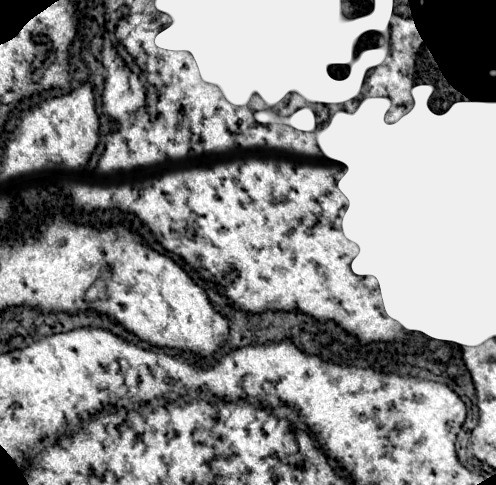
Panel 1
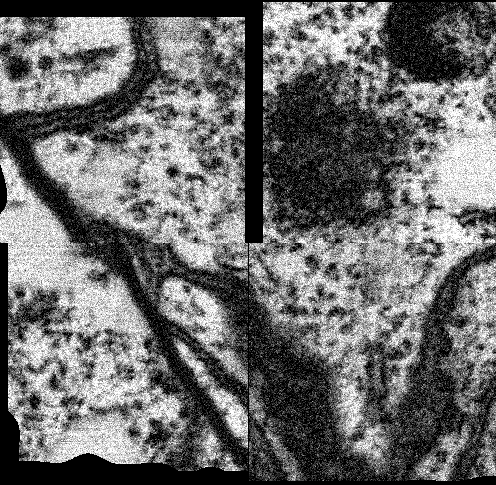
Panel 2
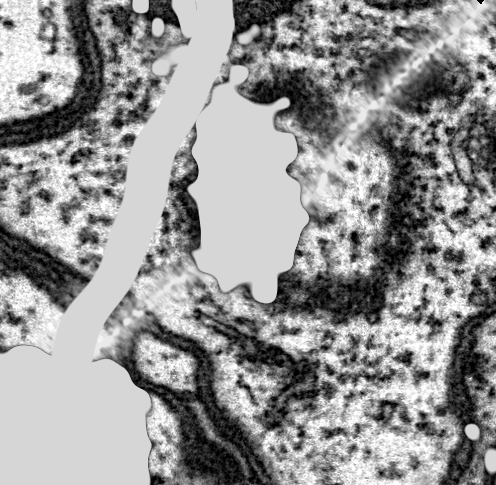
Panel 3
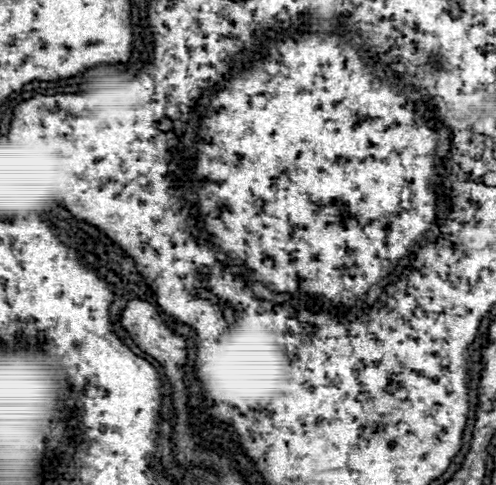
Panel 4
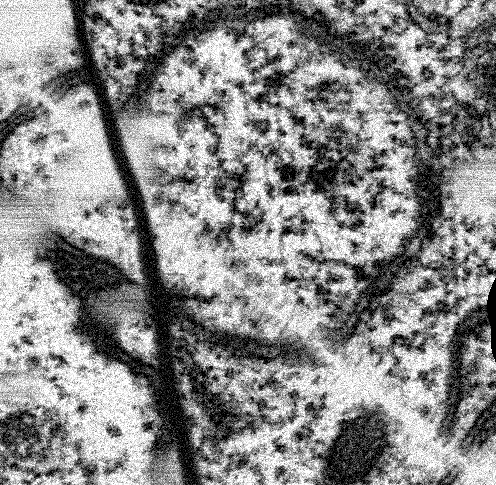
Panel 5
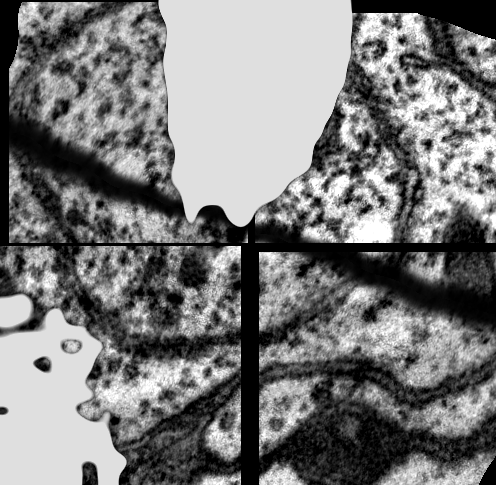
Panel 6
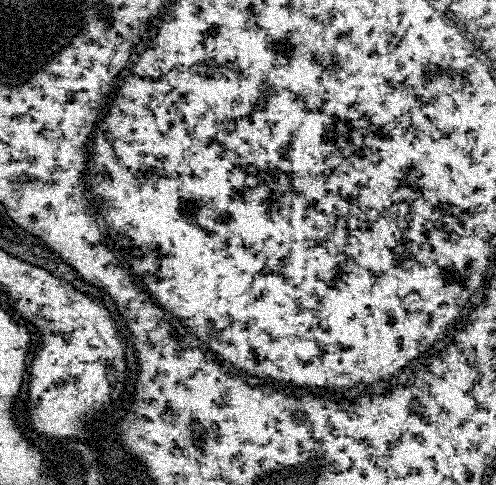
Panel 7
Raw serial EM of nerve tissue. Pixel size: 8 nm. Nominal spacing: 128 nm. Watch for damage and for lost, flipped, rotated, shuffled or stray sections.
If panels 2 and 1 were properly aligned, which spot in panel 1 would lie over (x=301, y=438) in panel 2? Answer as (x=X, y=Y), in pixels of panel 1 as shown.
(x=32, y=290)

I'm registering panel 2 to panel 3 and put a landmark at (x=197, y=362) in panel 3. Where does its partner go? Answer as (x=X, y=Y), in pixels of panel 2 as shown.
(x=206, y=305)

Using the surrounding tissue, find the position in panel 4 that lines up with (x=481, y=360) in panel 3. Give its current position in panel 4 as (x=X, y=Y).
(x=477, y=350)

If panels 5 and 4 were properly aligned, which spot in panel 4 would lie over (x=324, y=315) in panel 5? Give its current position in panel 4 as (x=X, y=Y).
(x=366, y=305)

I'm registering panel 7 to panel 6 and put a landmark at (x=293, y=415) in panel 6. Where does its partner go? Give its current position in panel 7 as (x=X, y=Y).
(x=87, y=330)

